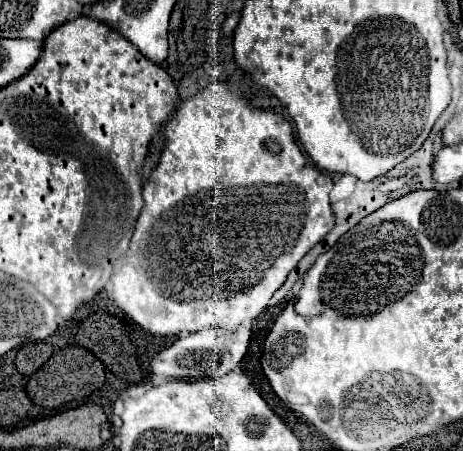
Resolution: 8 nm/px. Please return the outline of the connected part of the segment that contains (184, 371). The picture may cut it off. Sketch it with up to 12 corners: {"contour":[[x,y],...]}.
{"contour":[[251,329],[197,331],[153,357],[159,377],[223,377]]}

